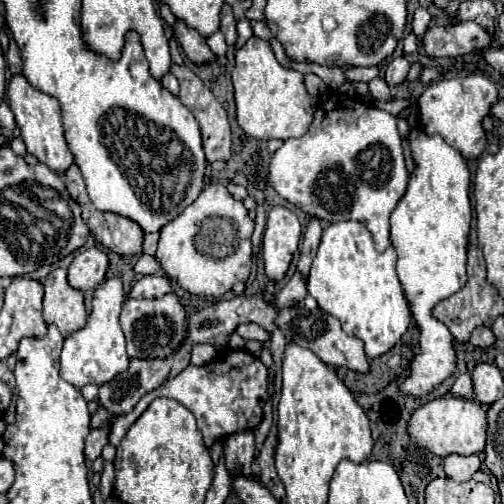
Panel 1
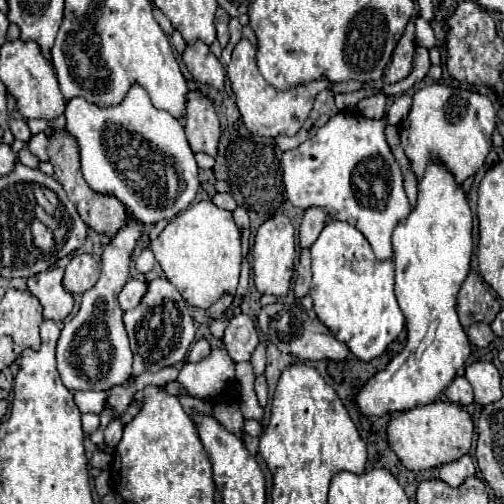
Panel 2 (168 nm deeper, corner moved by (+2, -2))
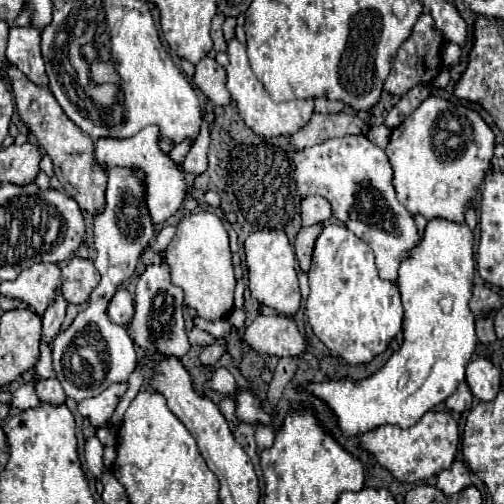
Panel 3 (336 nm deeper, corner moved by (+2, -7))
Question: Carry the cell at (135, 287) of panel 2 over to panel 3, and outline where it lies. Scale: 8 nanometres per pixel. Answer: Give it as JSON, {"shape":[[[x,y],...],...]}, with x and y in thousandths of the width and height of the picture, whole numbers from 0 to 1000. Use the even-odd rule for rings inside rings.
{"shape":[[[236,573],[224,593],[216,597],[216,609],[212,609],[212,625],[224,641],[232,645],[252,645],[264,629],[264,589],[256,585],[256,577],[248,573]]]}

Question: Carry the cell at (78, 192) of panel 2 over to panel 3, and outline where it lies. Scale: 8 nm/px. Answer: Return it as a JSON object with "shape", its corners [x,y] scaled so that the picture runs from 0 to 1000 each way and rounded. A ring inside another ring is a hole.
{"shape":[[[10,121],[10,145],[22,157],[22,177],[30,188],[30,208],[34,208],[34,224],[42,240],[77,276],[81,292],[101,312],[109,343],[117,359],[125,363],[129,379],[153,399],[161,419],[192,427],[208,407],[212,343],[208,343],[208,331],[200,331],[200,323],[192,323],[185,312],[185,276],[169,260],[161,260],[129,228],[129,220],[121,220],[121,208],[113,204],[113,196],[93,173],[73,173],[34,133],[18,129],[14,121]]]}

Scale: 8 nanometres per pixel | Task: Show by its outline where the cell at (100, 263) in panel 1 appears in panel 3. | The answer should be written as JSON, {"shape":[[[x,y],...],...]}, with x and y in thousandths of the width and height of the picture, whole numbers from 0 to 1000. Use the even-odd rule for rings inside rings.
{"shape":[[[145,510],[133,522],[125,522],[125,546],[121,546],[125,589],[137,601],[169,601],[181,577],[196,565],[196,554],[200,546],[192,542],[185,518]]]}

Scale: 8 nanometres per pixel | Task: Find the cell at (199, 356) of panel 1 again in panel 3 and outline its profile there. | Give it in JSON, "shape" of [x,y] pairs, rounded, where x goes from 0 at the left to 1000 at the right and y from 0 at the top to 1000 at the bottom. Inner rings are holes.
{"shape":[[[431,673],[427,681],[403,688],[395,712],[399,712],[403,724],[415,724],[415,728],[419,728],[419,724],[427,724],[427,720],[438,712],[438,704],[442,704],[446,696],[450,696],[450,677],[446,677],[446,673]]]}

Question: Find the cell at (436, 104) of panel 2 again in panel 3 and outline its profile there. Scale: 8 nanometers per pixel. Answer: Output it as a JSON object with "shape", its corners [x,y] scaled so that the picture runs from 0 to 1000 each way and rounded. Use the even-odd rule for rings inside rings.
{"shape":[[[851,188],[792,252],[780,256],[776,276],[764,292],[772,323],[780,331],[780,371],[792,403],[815,427],[839,427],[843,435],[887,435],[903,442],[923,438],[923,419],[942,407],[946,375],[954,371],[978,315],[982,272],[970,248],[950,232],[950,224],[883,196]]]}

